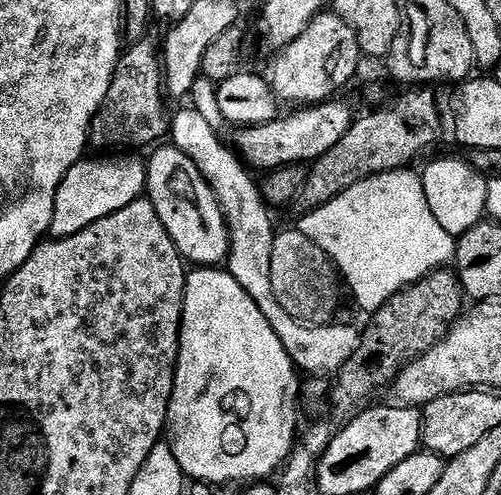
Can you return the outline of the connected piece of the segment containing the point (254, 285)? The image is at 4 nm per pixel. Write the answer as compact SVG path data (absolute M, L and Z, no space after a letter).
M179 111L176 115L174 112L169 123L169 139L173 146L181 149L181 153L185 153L185 157L189 157L189 161L193 161L193 165L197 165L197 169L211 186L211 192L217 197L219 208L223 210L223 216L227 219L227 233L231 236L231 249L225 260L226 270L230 271L237 285L241 285L241 289L245 289L245 293L249 293L249 297L257 301L257 309L261 309L273 333L281 337L281 345L285 345L285 353L289 353L289 357L295 362L300 372L308 371L309 374L315 375L311 377L334 376L351 360L353 353L357 353L361 338L360 328L358 326L356 328L346 327L345 324L339 323L340 321L332 321L322 328L321 333L313 333L312 328L298 323L293 317L289 317L289 313L285 313L285 309L273 294L273 241L277 234L277 227L271 224L272 212L267 202L263 200L260 184L257 179L254 179L256 176L228 144L228 148L223 144L223 139L215 132L214 125L199 111Z

